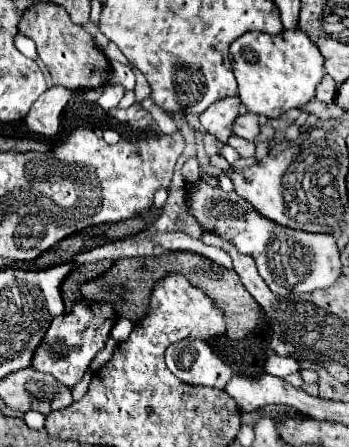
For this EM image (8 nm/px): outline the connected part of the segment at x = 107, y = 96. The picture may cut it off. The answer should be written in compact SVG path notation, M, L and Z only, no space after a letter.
M122 85L106 87L106 89L102 91L100 99L98 99L98 105L100 105L104 111L108 111L108 109L112 109L112 107L116 107L116 105L120 103L122 95L124 95L124 89L122 89Z

